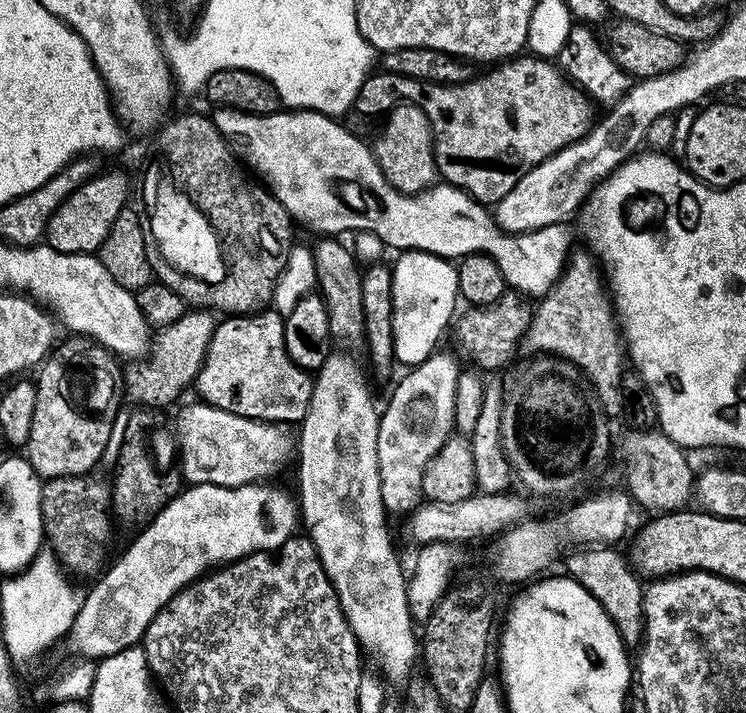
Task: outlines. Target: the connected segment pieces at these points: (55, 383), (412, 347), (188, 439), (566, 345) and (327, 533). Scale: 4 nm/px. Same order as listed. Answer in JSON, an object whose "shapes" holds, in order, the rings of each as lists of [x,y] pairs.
{"shapes":[[[[69,335],[69,340],[62,339],[52,348],[48,353],[46,359],[43,361],[42,367],[39,369],[40,377],[35,377],[34,383],[36,385],[36,393],[38,394],[38,403],[34,406],[34,423],[30,426],[30,438],[26,445],[26,459],[30,462],[30,466],[34,466],[36,473],[44,480],[53,480],[54,478],[62,478],[63,476],[87,476],[93,471],[92,467],[96,463],[101,463],[104,460],[104,451],[106,450],[106,442],[110,442],[110,430],[114,426],[114,418],[121,415],[122,408],[120,408],[120,396],[125,395],[124,391],[124,373],[122,371],[122,364],[112,352],[104,348],[94,339],[89,339],[86,335]]],[[[404,250],[399,253],[392,270],[392,325],[394,326],[394,350],[397,361],[405,366],[422,363],[437,351],[444,327],[454,320],[452,311],[458,301],[458,278],[456,264],[442,256],[429,252]]],[[[196,400],[178,418],[181,477],[189,484],[234,486],[257,483],[278,473],[293,459],[296,444],[285,427],[274,422],[230,414]]],[[[575,249],[569,255],[556,285],[546,295],[539,297],[532,313],[532,324],[522,344],[532,354],[558,356],[578,366],[592,383],[605,413],[612,418],[621,415],[624,407],[622,378],[626,371],[626,345],[614,305],[602,279],[602,269],[591,251]]],[[[344,350],[333,351],[327,358],[326,362],[315,373],[314,383],[312,385],[312,397],[310,406],[306,410],[304,419],[299,425],[300,438],[298,434],[298,460],[300,456],[300,496],[298,495],[298,512],[302,517],[302,524],[308,527],[307,539],[316,547],[318,558],[322,562],[324,572],[328,580],[334,586],[336,597],[340,603],[340,609],[344,611],[346,622],[350,630],[356,636],[356,643],[365,653],[369,652],[374,659],[380,663],[379,671],[382,673],[385,681],[404,680],[407,681],[413,675],[412,662],[418,658],[418,632],[412,629],[414,617],[410,611],[410,601],[408,598],[408,580],[406,579],[406,568],[400,565],[400,560],[396,557],[396,552],[392,549],[392,538],[388,534],[388,520],[382,500],[382,486],[379,478],[378,464],[378,432],[381,413],[378,406],[372,401],[372,396],[368,393],[368,388],[364,385],[364,378],[360,374],[359,368],[351,360],[349,353]]]]}

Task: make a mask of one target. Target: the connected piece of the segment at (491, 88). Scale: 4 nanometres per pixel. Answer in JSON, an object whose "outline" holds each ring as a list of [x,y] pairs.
{"outline":[[[524,54],[493,68],[496,68],[493,72],[477,75],[464,84],[421,83],[397,73],[376,70],[365,76],[354,108],[364,116],[383,117],[401,102],[418,105],[432,127],[432,153],[436,155],[437,173],[477,202],[495,206],[499,200],[506,198],[506,194],[510,194],[510,190],[514,190],[526,173],[534,170],[534,166],[592,131],[594,104],[555,63],[539,56]]]}

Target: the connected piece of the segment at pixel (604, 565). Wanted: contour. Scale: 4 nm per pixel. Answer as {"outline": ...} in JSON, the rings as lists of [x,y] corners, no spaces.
{"outline":[[[588,546],[583,550],[572,550],[568,556],[567,575],[578,581],[586,591],[600,603],[602,610],[612,620],[612,625],[616,628],[620,639],[625,645],[639,645],[644,636],[644,588],[629,563],[615,552],[612,546]]]}

